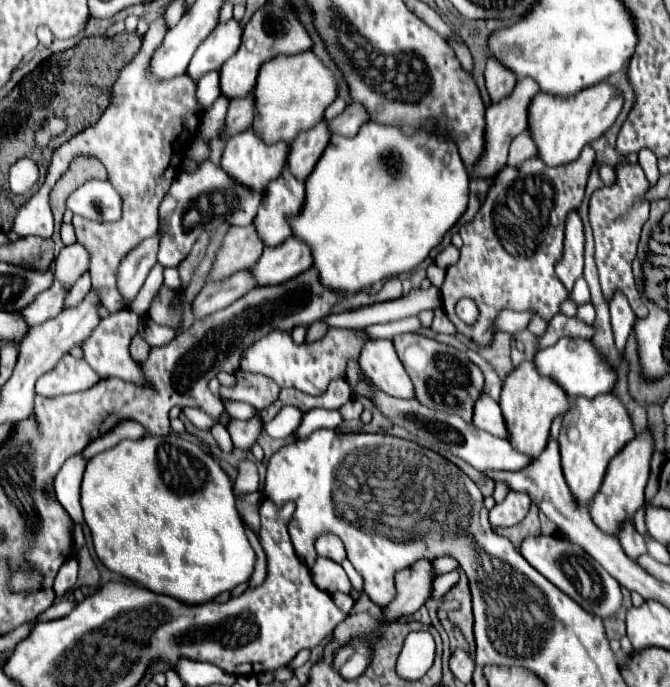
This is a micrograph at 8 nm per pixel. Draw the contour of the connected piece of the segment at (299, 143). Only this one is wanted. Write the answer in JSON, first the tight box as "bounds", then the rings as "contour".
{"bounds":[287,121,329,181],"contour":[[[321,121],[317,127],[299,133],[299,137],[289,145],[289,155],[287,155],[287,169],[299,179],[305,181],[305,177],[313,171],[317,159],[321,157],[323,149],[329,143],[329,129],[325,121]]]}

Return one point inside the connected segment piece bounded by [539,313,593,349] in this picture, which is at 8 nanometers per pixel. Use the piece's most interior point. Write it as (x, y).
(560, 326)

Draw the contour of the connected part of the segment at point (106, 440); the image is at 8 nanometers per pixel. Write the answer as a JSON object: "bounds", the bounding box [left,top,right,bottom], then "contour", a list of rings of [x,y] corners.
{"bounds":[85,421,145,459],"contour":[[[125,421],[119,427],[111,429],[107,435],[103,435],[103,437],[95,439],[91,445],[87,445],[85,455],[87,455],[87,459],[91,459],[93,455],[97,455],[97,453],[101,453],[101,451],[117,445],[123,439],[139,439],[143,435],[145,435],[145,429],[137,421]]]}

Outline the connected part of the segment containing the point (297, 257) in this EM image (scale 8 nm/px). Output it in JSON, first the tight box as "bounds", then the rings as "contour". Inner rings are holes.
{"bounds":[251,237,311,287],"contour":[[[289,237],[277,247],[265,247],[251,275],[259,287],[279,285],[311,267],[311,251],[297,237]]]}

